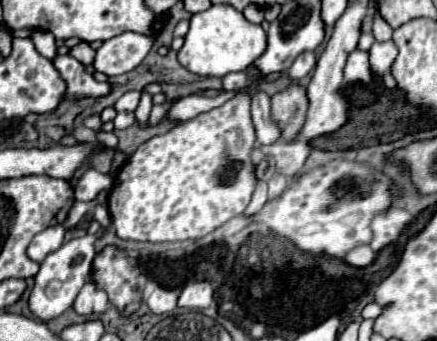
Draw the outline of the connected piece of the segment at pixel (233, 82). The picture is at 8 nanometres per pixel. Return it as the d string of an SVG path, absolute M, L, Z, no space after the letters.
M231 72L231 74L223 76L221 82L223 82L225 90L237 90L237 88L247 86L249 78L247 78L247 72Z

